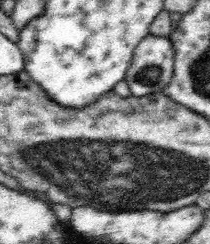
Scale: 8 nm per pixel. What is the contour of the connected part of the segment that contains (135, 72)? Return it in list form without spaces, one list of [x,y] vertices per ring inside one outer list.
[[[147,36],[135,50],[127,70],[130,94],[141,97],[161,91],[174,71],[174,50],[169,38]]]

